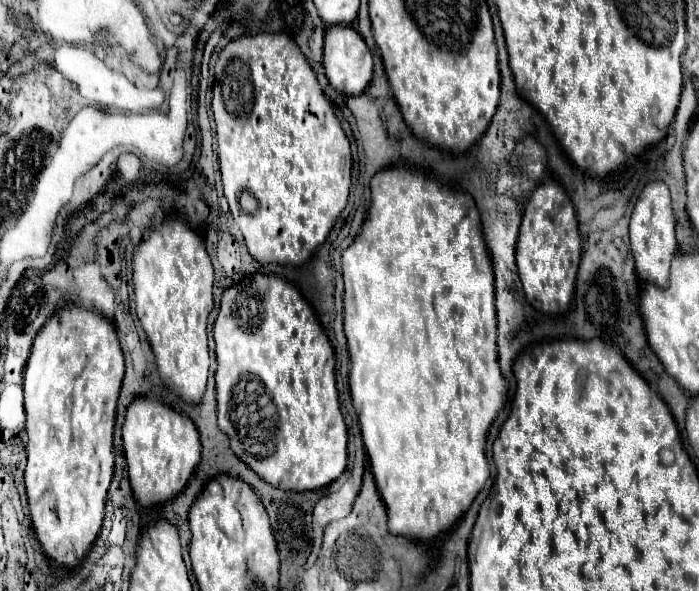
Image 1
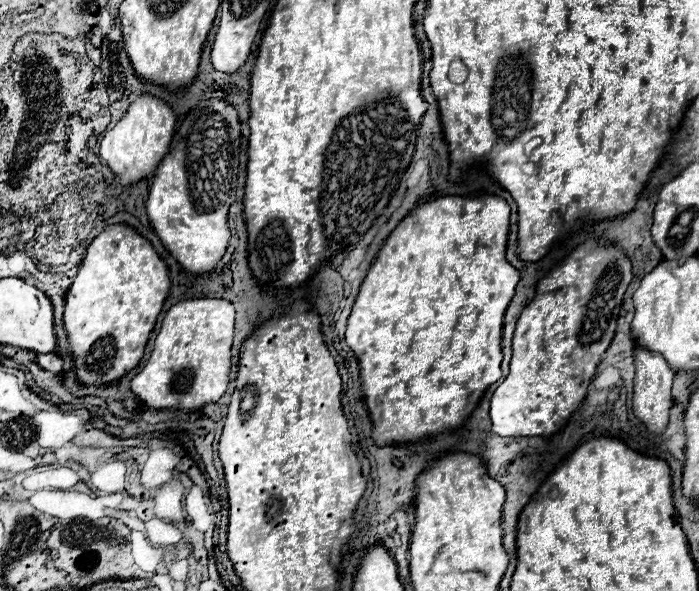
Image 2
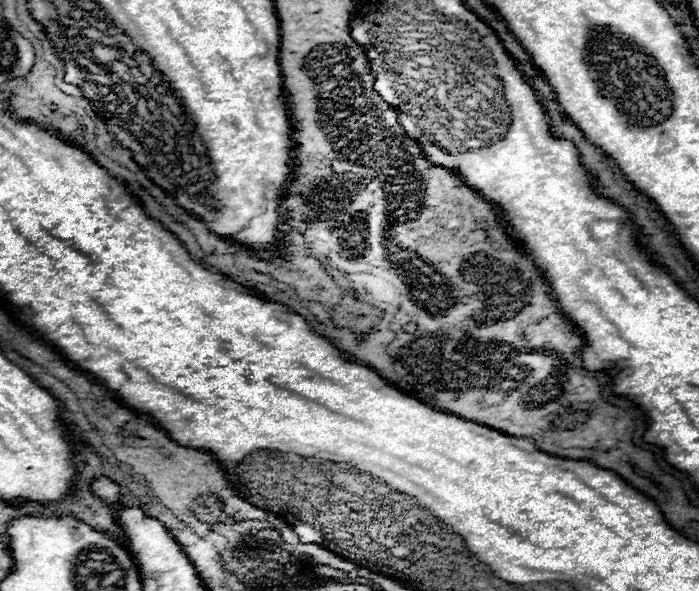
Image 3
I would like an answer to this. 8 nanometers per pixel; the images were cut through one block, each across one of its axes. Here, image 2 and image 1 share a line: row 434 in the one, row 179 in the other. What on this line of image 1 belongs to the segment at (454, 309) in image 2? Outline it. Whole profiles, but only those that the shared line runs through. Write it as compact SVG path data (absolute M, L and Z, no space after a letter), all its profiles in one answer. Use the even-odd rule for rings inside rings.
M388 168L388 170L380 170L374 174L372 178L372 206L370 206L370 212L368 212L368 220L364 222L360 234L354 238L354 242L344 250L342 254L342 274L344 274L344 332L346 332L346 340L348 340L348 352L350 352L350 398L352 398L352 406L358 414L358 424L360 424L360 432L362 432L362 442L364 442L364 448L366 448L366 454L368 454L368 462L370 462L370 470L374 472L374 482L378 482L378 492L382 492L382 502L386 504L386 514L388 514L388 532L394 534L394 536L406 536L406 538L412 538L416 542L424 542L424 544L434 544L438 540L438 536L444 536L446 532L450 532L458 520L464 516L464 512L468 510L468 506L472 504L472 500L476 498L476 494L482 490L484 482L488 480L490 476L490 470L488 470L488 462L486 462L486 454L484 454L484 444L486 444L486 434L488 434L488 428L490 424L494 422L494 418L498 416L498 412L504 408L504 398L506 398L506 390L508 390L508 382L506 378L502 376L502 370L500 370L500 364L498 364L498 350L496 350L496 306L494 306L494 272L492 272L492 262L488 258L488 252L486 252L486 244L482 240L482 232L480 232L480 214L476 210L476 204L470 196L470 206L468 206L468 198L464 192L452 192L444 186L440 186L436 180L432 178L426 178L424 174L420 172L410 172L406 168ZM460 276L466 278L466 284L460 284ZM442 284L446 286L446 308L450 306L450 314L446 316L436 316L436 308L442 306L438 304L438 294L442 296L442 290L438 292L438 288L442 288Z

